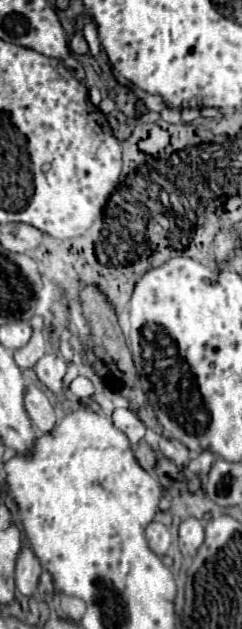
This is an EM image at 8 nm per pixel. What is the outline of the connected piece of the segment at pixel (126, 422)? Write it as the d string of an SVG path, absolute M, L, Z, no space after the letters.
M115 409L113 423L117 429L121 429L127 435L131 443L139 443L145 437L145 425L131 409Z

